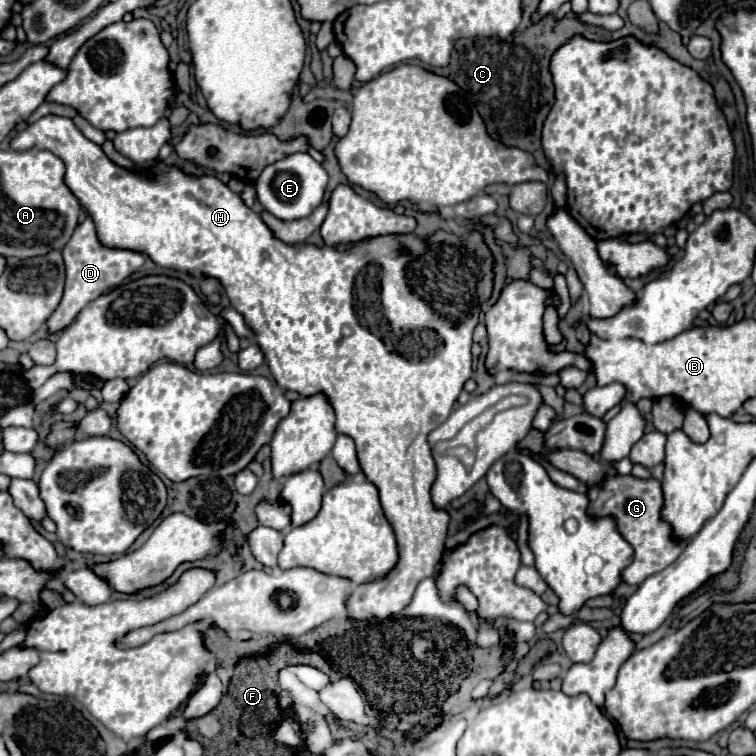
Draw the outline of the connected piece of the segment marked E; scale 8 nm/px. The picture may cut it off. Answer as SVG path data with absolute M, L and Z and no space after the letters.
M293 153L273 165L267 165L261 177L255 181L257 199L277 219L293 221L313 213L323 203L327 187L327 173L321 163L317 163L309 153Z

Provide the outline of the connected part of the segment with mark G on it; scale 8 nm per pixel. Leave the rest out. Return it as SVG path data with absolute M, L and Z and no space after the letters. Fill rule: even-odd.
M609 475L603 485L597 485L593 489L587 489L589 495L589 513L593 517L603 517L603 515L615 515L617 519L617 529L619 533L627 539L627 543L633 547L633 563L623 569L621 577L629 585L639 585L645 581L645 577L663 571L669 567L679 555L685 543L675 543L671 537L669 523L661 521L659 511L661 511L661 483L657 479L641 481L633 475Z

